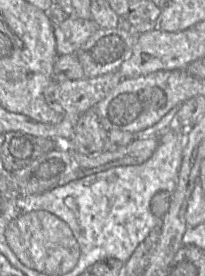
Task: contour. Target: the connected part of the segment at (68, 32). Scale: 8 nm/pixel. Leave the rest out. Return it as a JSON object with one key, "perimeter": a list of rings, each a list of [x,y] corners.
{"perimeter":[[[67,17],[62,23],[54,25],[56,50],[58,55],[76,54],[90,38],[97,27],[92,20]]]}

